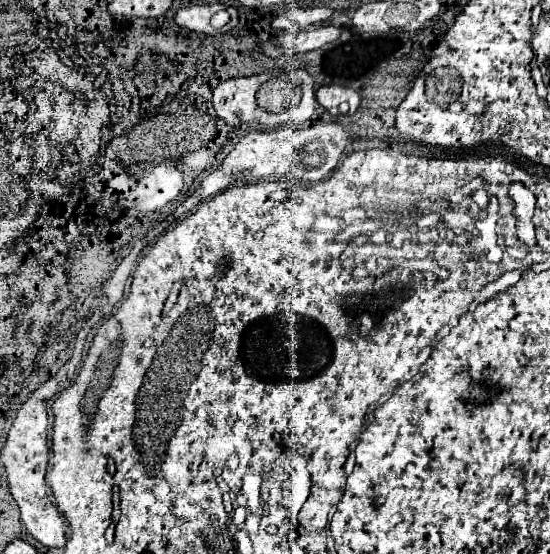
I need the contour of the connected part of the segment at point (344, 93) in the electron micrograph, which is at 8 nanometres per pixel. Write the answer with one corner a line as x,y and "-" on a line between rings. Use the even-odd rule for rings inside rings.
324,85
316,91
316,99
330,115
340,115
338,107
344,101
350,105
348,115
352,115
360,105
360,95
354,89
344,87
344,85

